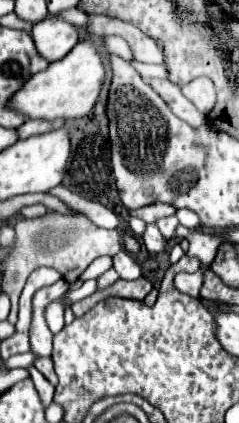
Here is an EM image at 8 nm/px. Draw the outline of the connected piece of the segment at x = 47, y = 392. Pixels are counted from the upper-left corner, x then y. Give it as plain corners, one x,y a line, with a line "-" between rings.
34,365
28,367
28,373
30,373
30,379
32,379
34,385
36,385
36,391
38,391
38,395
40,395
40,399
42,399
44,407
48,407
48,405
52,403
52,399
54,399
54,387
46,381
46,377
44,377

